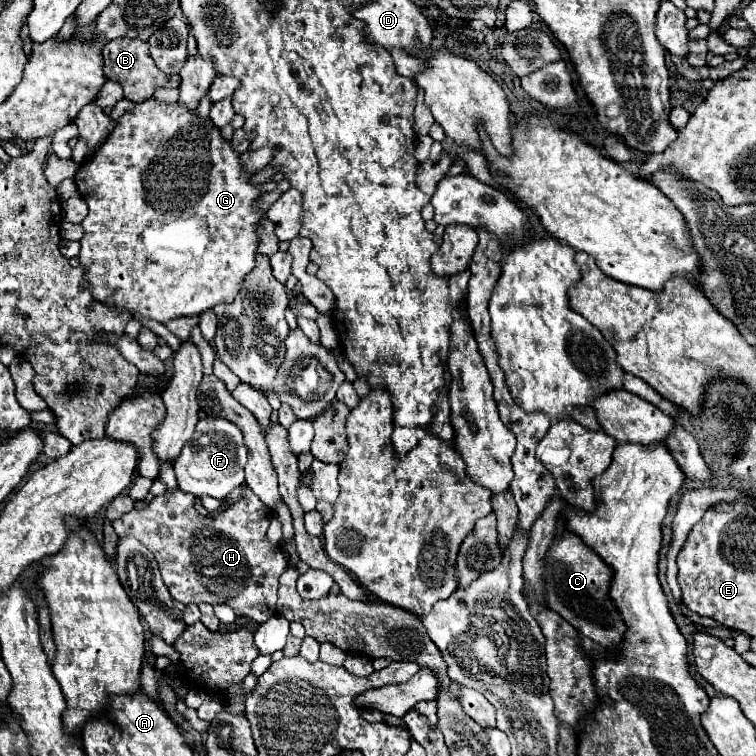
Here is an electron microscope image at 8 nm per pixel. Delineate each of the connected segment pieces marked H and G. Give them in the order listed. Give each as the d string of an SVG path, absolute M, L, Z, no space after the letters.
M178 487L166 489L166 493L154 497L148 507L132 509L112 521L112 527L120 537L136 537L152 551L172 599L184 605L224 603L230 605L238 617L264 623L276 615L278 577L288 563L280 547L274 547L266 539L272 511L266 509L248 487L244 487L244 491L244 499L226 507L222 513L202 517L194 509L194 495Z
M148 99L142 103L136 103L130 107L116 123L116 127L110 131L106 141L80 165L80 169L74 175L74 183L78 187L80 197L88 205L88 215L80 223L84 229L84 237L80 239L80 265L84 265L86 279L90 281L92 295L96 301L112 305L120 311L128 313L138 313L150 319L156 319L160 323L176 319L176 317L192 317L192 315L202 315L204 311L212 309L214 305L234 299L234 295L240 291L240 283L246 273L254 269L254 259L256 259L256 247L260 243L258 229L260 221L266 217L262 209L258 209L258 199L262 195L258 185L252 185L252 173L244 171L240 155L234 151L232 141L226 141L220 135L220 129L210 121L202 119L198 111L186 111L182 105L174 103L160 103L156 99Z

